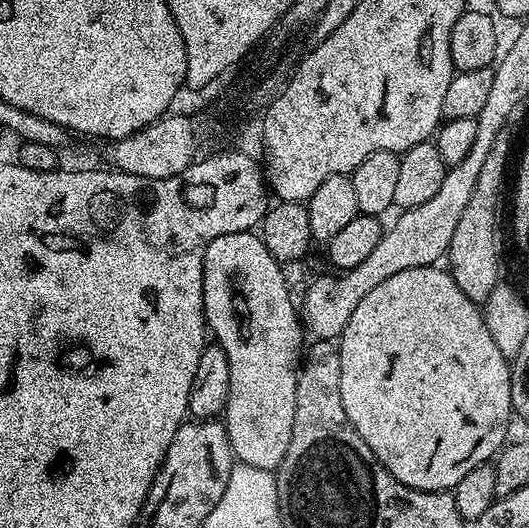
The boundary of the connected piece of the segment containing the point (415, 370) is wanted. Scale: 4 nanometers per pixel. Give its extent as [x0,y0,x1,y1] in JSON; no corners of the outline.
[337,266,512,492]

